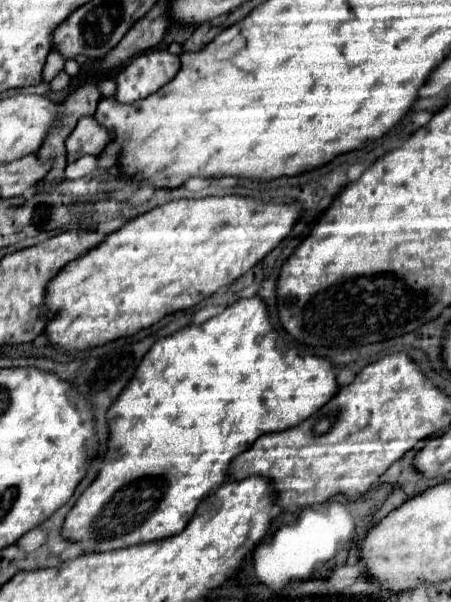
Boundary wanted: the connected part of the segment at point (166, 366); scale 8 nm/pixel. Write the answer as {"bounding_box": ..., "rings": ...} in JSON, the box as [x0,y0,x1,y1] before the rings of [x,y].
{"bounding_box":[63,295,339,553],"rings":[[[259,295],[237,299],[233,305],[229,305],[223,313],[215,315],[213,319],[209,319],[209,321],[205,321],[201,325],[187,325],[187,327],[175,331],[173,335],[167,335],[167,337],[159,339],[151,347],[151,351],[145,355],[145,359],[139,363],[133,379],[123,389],[117,403],[113,403],[111,409],[109,409],[109,415],[107,415],[109,431],[111,431],[111,439],[107,443],[109,449],[105,453],[105,459],[103,459],[103,465],[101,465],[101,471],[99,471],[97,479],[85,489],[85,493],[77,499],[75,507],[69,511],[69,515],[67,515],[65,523],[63,523],[63,537],[81,543],[83,553],[95,553],[95,551],[121,549],[121,547],[127,547],[127,545],[133,545],[133,543],[155,541],[155,539],[163,539],[163,537],[181,533],[187,527],[189,519],[195,515],[195,509],[199,507],[201,499],[227,481],[229,465],[239,453],[247,451],[255,443],[255,439],[259,435],[263,435],[263,433],[283,431],[283,429],[299,425],[309,415],[319,411],[337,393],[337,389],[339,389],[339,385],[337,385],[333,363],[329,359],[325,359],[325,357],[299,355],[295,345],[291,345],[287,341],[281,341],[277,331],[273,329],[271,321],[269,321],[267,303]]]}

